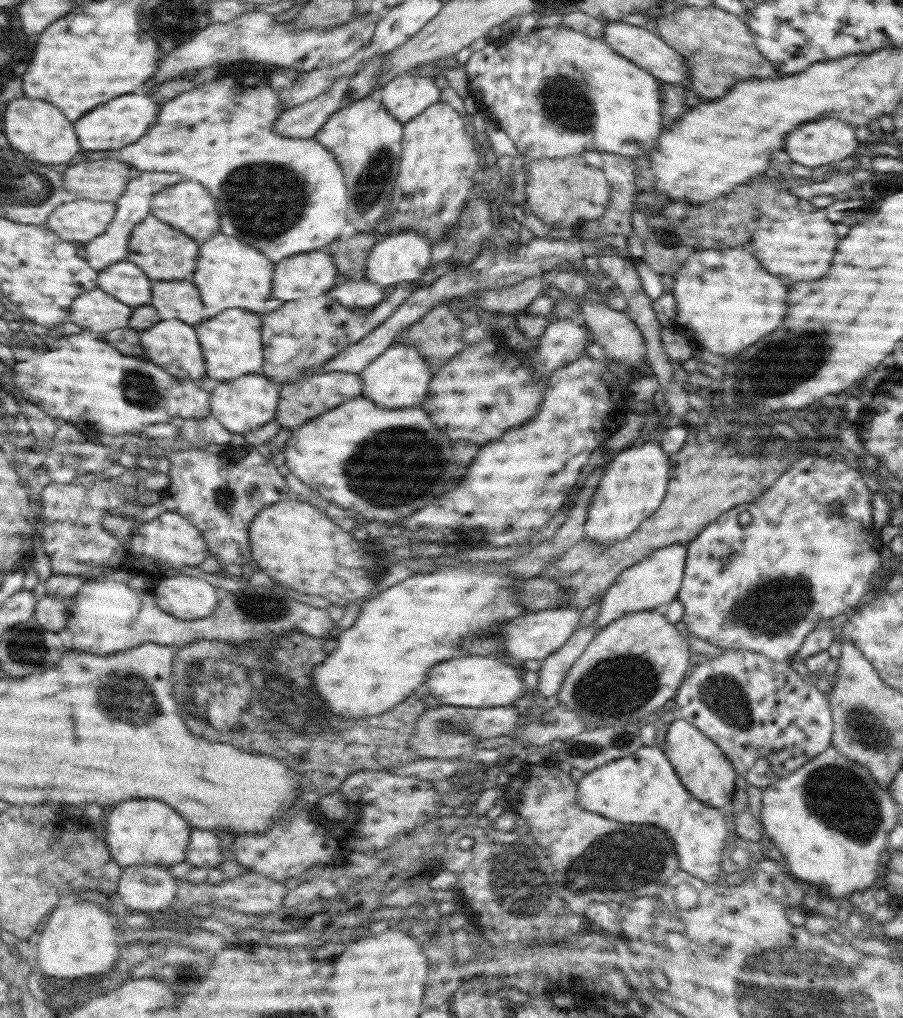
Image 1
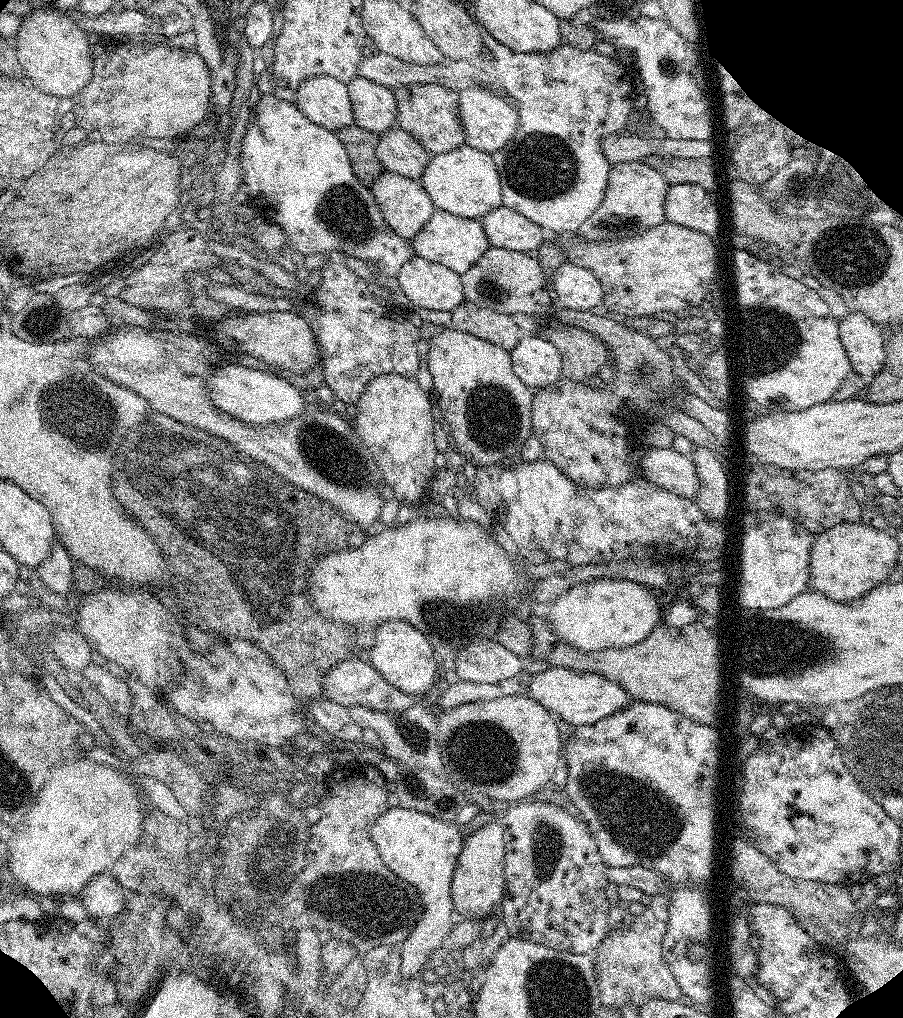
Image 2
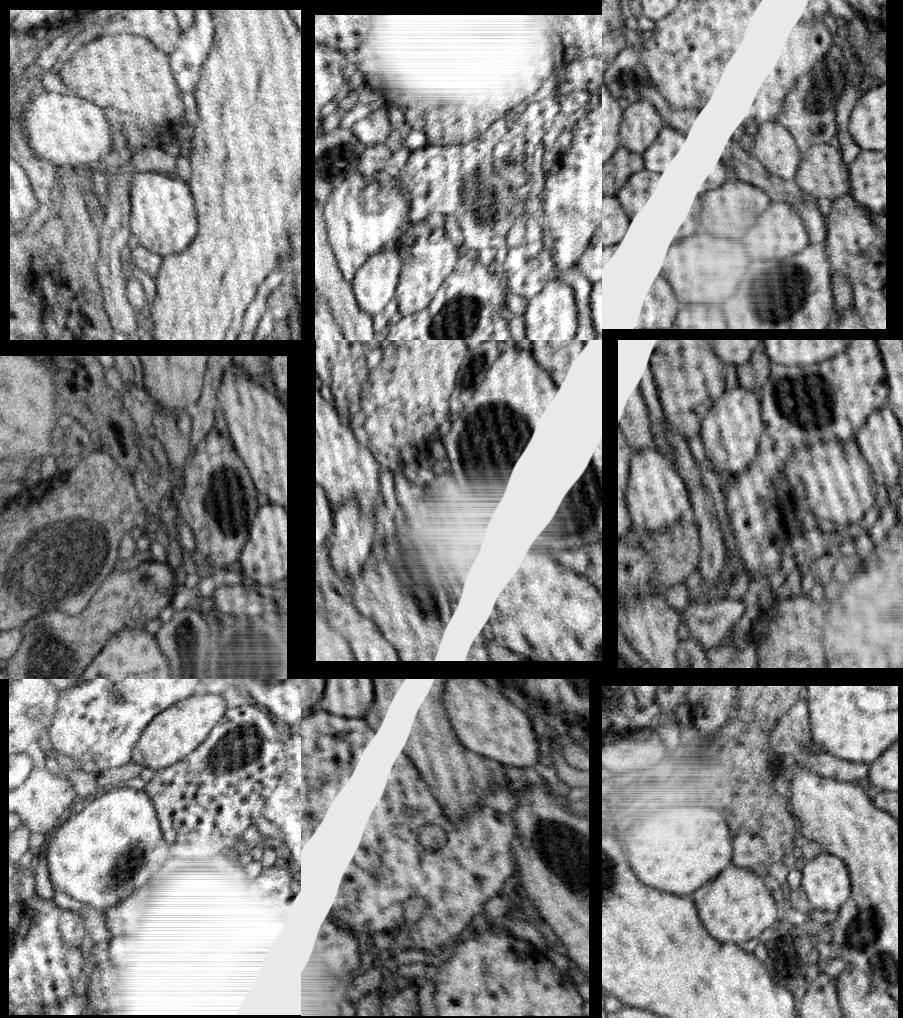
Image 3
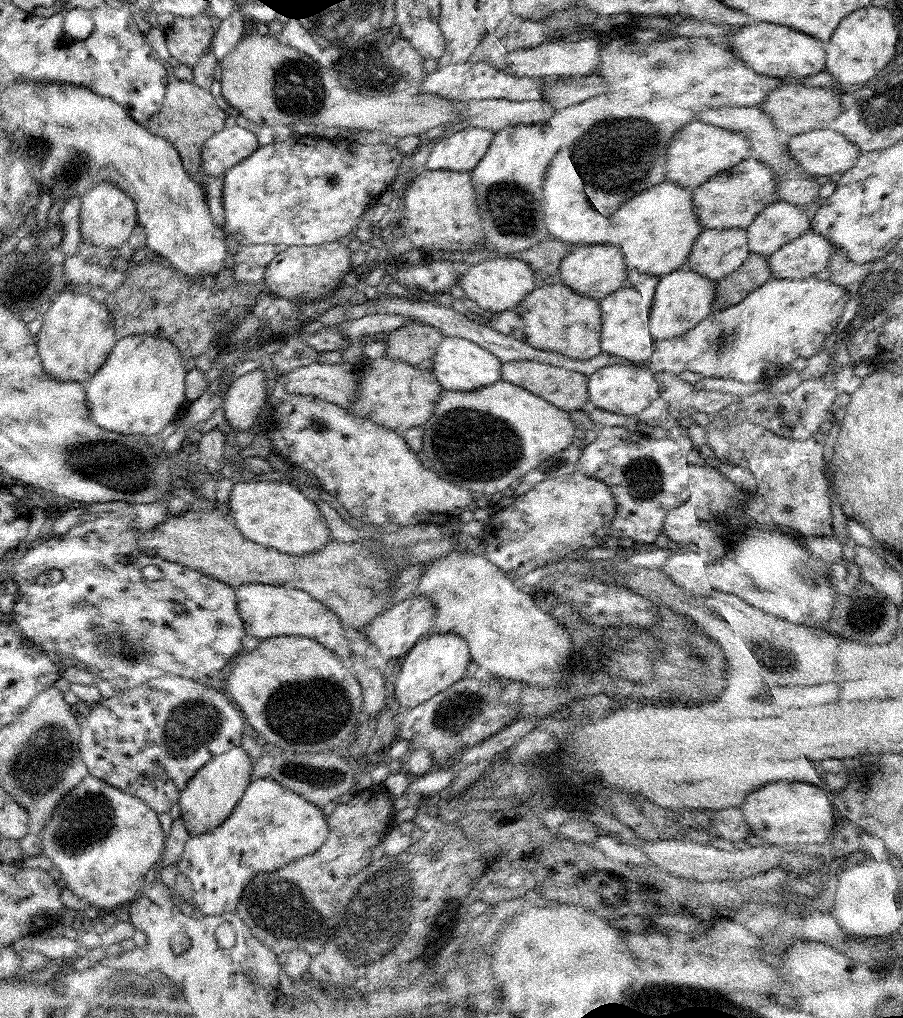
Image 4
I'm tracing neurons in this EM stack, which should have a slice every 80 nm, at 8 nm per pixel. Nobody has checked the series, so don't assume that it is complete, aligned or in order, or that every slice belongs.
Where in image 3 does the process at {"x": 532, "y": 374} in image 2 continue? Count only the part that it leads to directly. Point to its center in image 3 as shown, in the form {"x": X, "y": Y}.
{"x": 656, "y": 494}

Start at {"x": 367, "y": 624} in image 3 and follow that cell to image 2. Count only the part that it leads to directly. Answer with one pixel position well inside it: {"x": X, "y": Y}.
{"x": 585, "y": 698}

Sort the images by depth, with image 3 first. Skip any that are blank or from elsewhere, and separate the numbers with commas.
3, 4, 1, 2

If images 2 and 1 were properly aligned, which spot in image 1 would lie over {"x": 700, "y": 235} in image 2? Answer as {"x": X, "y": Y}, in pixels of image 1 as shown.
{"x": 431, "y": 111}

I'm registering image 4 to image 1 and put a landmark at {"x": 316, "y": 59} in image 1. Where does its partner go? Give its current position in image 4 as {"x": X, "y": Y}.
{"x": 546, "y": 39}

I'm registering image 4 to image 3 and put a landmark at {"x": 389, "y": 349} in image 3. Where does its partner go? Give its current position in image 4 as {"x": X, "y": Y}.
{"x": 593, "y": 541}

